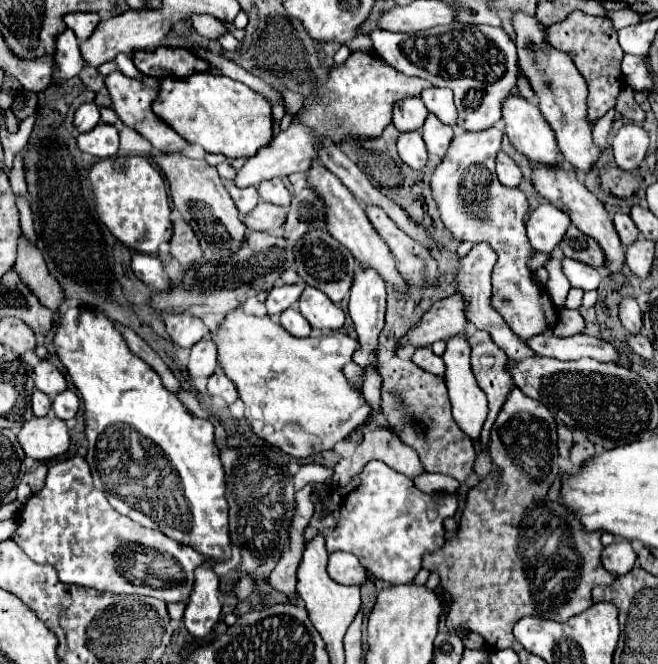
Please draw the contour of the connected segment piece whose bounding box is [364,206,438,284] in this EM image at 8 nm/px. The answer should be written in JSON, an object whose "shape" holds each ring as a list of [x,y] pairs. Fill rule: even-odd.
{"shape":[[[364,208],[372,226],[376,226],[378,236],[388,244],[390,252],[394,254],[400,272],[412,280],[414,284],[422,284],[426,280],[434,280],[438,276],[438,268],[434,258],[428,250],[412,240],[404,230],[396,226],[396,222],[382,210],[382,208]]]}

